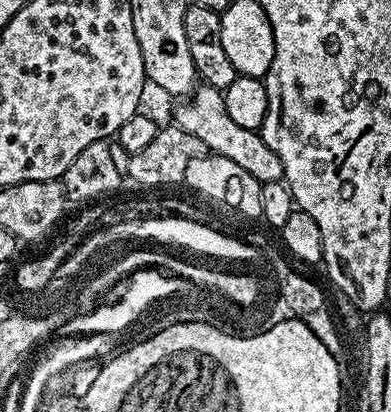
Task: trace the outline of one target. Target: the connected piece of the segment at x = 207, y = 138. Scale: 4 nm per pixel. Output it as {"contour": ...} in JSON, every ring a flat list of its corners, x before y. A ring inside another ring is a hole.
{"contour":[[203,84,190,97,180,101,176,106,179,107,175,110,174,125,184,130,189,136,196,138,200,147,206,148,217,156,225,156,225,160,233,160,233,164,245,168,245,172,249,172,249,176,253,176,261,184,282,179,283,169,281,160,277,160,277,152,267,147,260,131,240,128,237,124,233,124,225,108,223,91]]}

